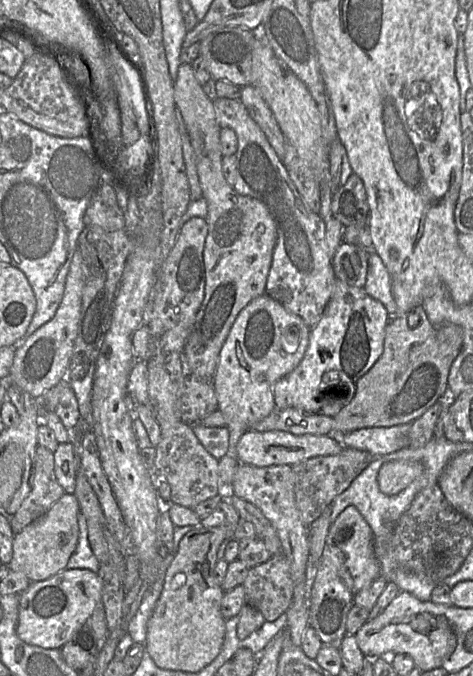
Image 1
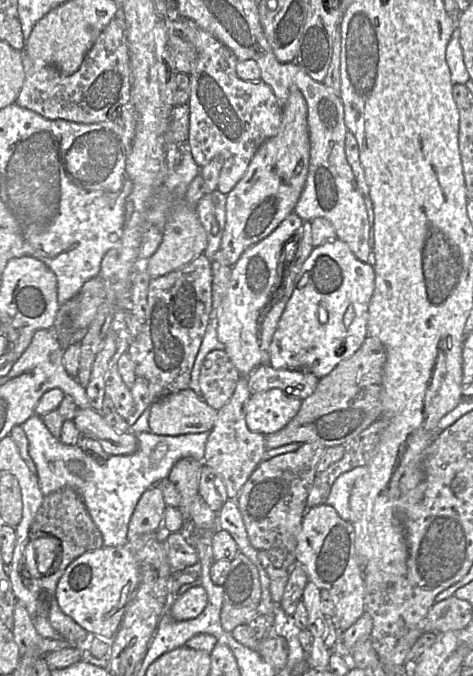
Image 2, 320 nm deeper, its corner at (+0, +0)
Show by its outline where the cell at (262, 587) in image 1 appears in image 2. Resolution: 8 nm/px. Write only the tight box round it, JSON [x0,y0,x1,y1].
[221,552,261,631]

